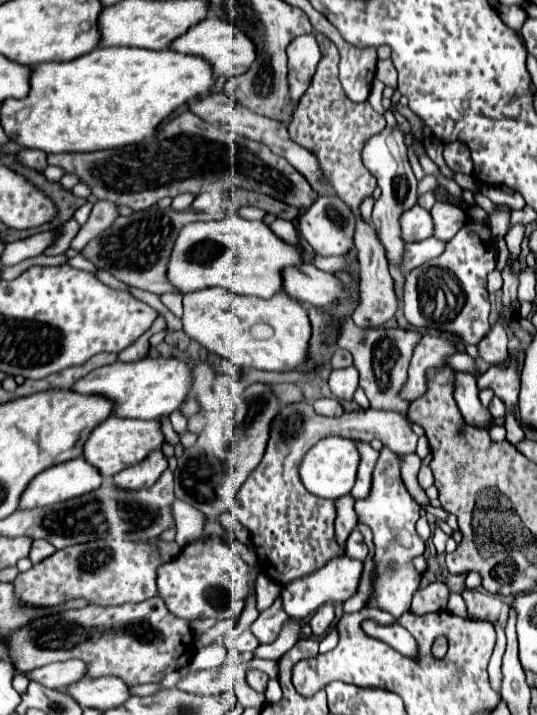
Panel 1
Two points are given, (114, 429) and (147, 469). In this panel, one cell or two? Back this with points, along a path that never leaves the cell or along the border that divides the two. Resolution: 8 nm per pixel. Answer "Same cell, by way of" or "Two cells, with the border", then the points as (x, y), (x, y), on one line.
Two cells, with the border (112, 480), (118, 472), (139, 464), (148, 454), (161, 451)

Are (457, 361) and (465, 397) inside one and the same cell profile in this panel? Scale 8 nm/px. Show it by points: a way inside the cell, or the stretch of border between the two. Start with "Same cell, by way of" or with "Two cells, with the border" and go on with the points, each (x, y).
Two cells, with the border (454, 372), (467, 372), (470, 373), (472, 376), (475, 376), (477, 379)

